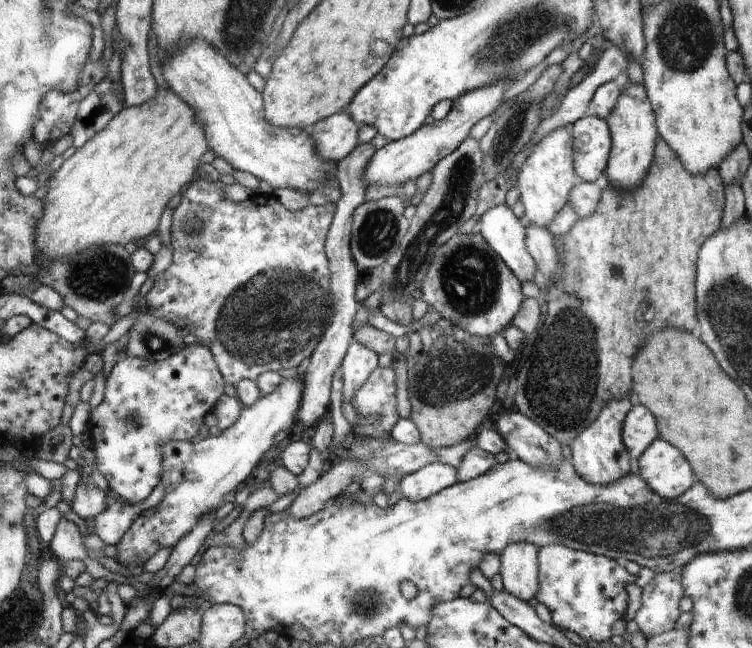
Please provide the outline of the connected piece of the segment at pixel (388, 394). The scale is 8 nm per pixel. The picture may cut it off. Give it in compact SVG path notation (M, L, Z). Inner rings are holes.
M392 364L388 367L379 365L372 371L368 380L358 388L353 396L353 407L364 417L377 417L377 423L382 431L390 432L392 426L398 422L398 412L396 412L396 372Z

